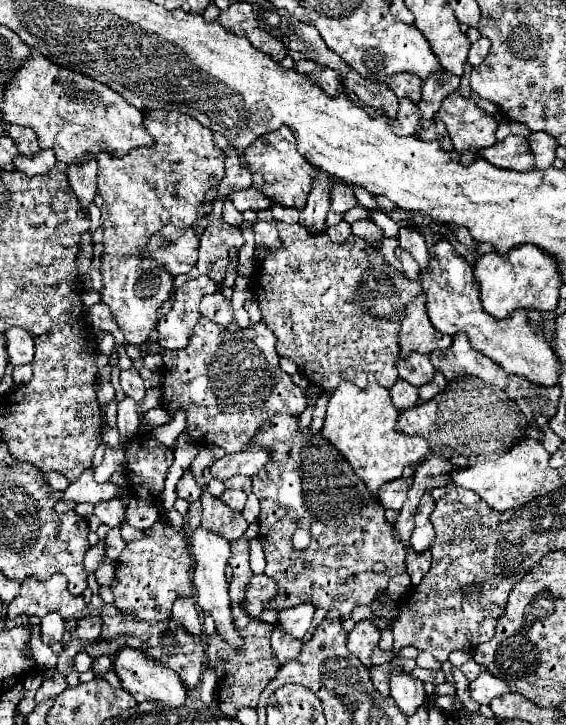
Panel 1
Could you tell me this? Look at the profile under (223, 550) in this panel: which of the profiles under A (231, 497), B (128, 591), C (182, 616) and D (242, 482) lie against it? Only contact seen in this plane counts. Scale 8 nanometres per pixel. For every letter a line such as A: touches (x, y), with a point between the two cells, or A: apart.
A: apart
B: touches (192, 566)
C: touches (196, 604)
D: apart

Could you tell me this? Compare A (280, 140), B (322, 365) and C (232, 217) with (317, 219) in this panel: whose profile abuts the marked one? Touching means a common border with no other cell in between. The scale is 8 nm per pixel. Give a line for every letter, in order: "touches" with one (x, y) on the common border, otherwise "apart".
A: touches (310, 190)
B: touches (308, 230)
C: apart

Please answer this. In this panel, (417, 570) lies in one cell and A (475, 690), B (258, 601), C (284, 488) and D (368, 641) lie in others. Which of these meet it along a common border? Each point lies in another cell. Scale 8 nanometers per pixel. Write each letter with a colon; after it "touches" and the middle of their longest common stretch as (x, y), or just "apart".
A: apart
B: apart
C: touches (405, 559)
D: apart

